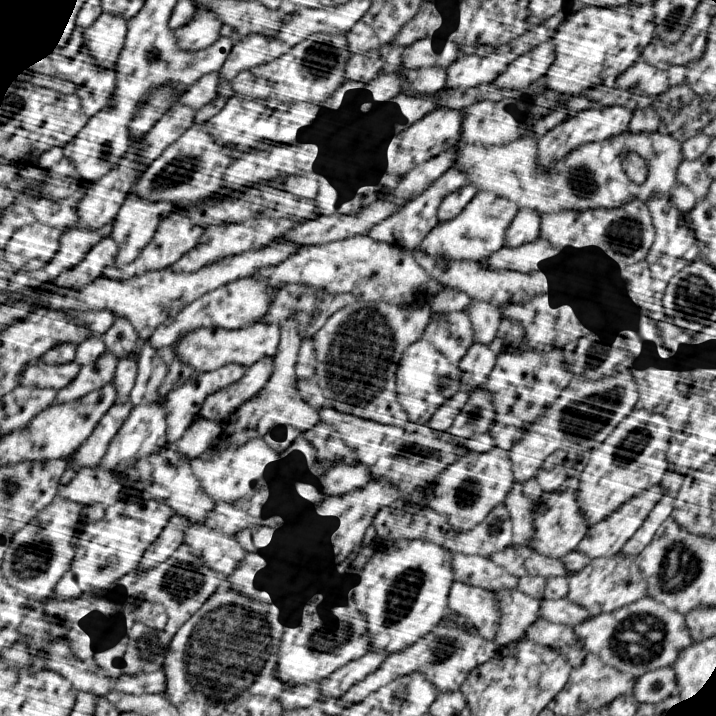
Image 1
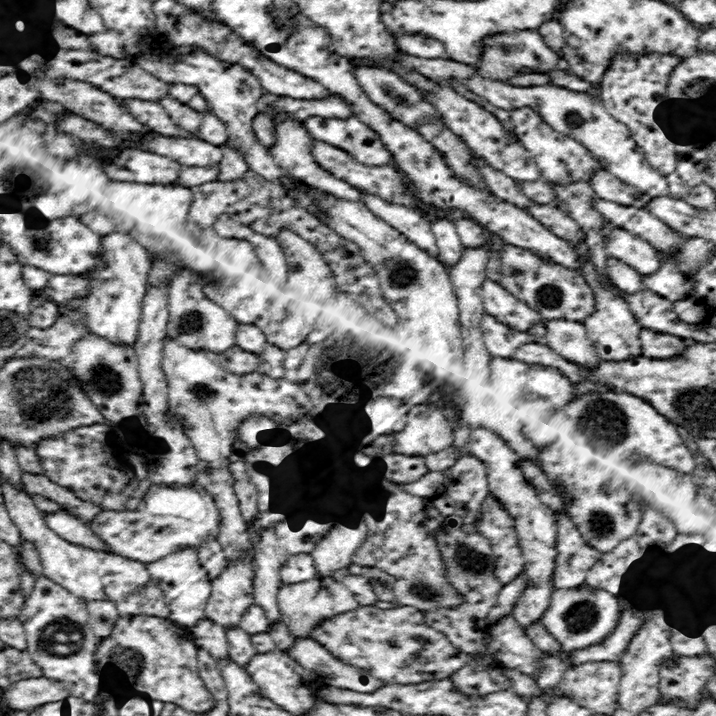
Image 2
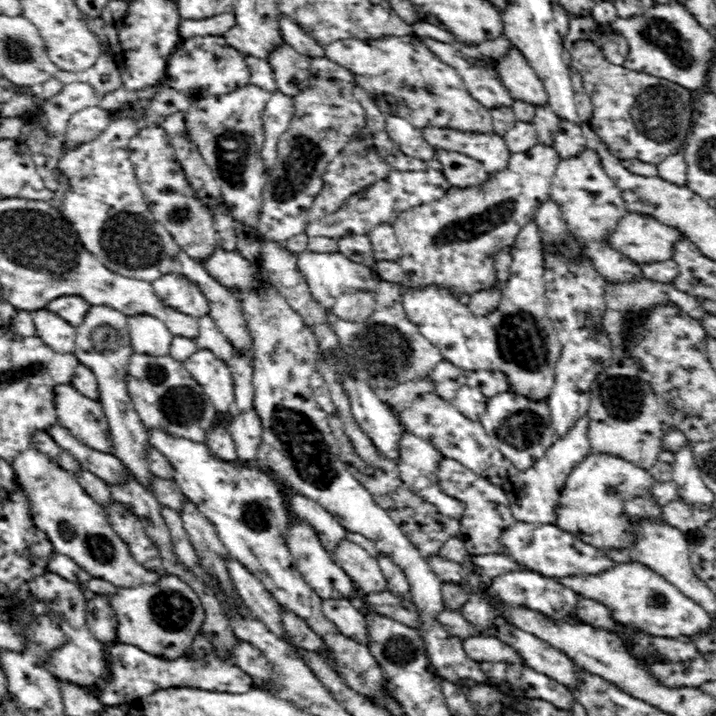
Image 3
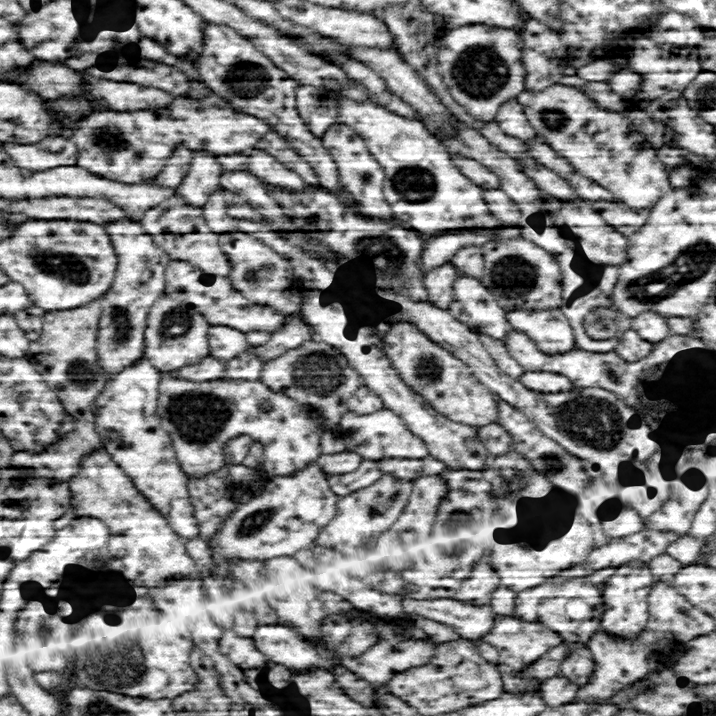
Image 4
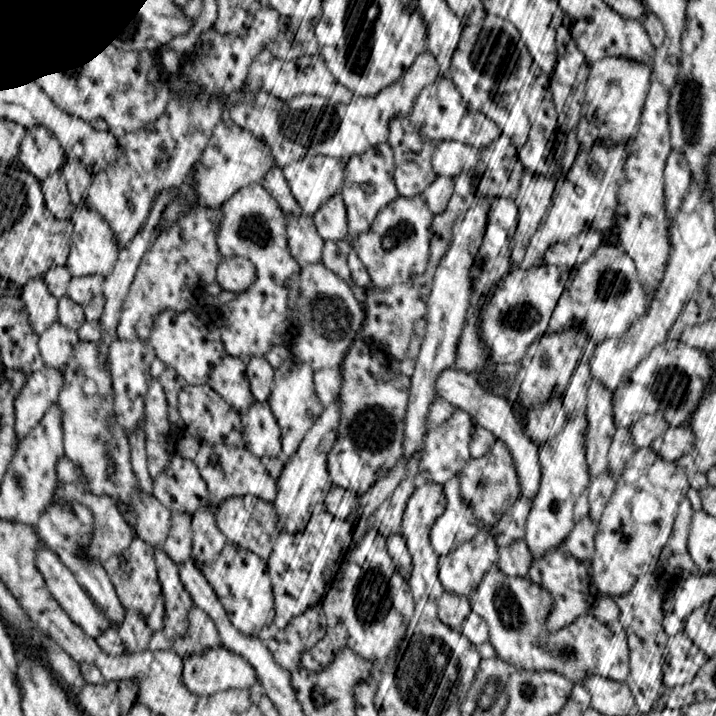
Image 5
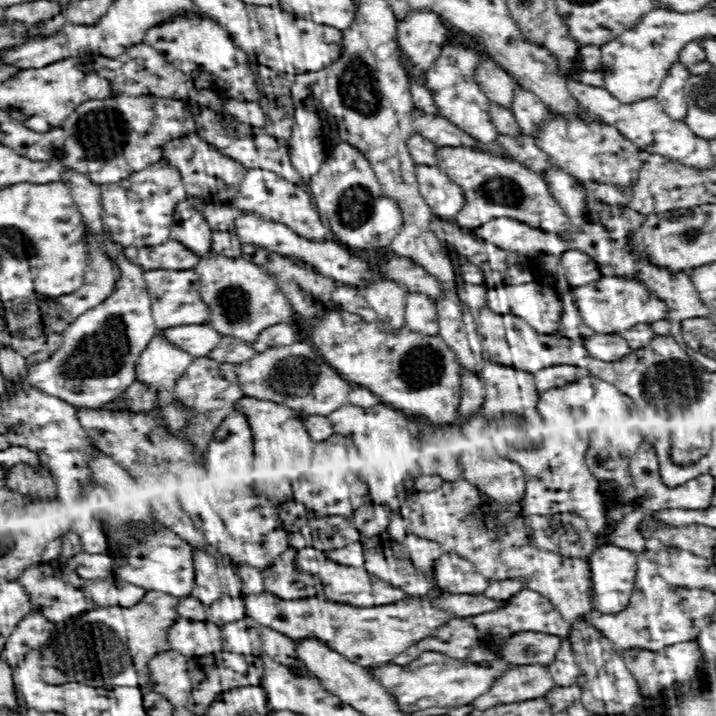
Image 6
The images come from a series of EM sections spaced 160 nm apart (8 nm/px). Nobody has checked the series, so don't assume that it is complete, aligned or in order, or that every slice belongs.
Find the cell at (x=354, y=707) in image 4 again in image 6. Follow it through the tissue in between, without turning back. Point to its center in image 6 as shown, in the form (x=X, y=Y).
(x=279, y=648)

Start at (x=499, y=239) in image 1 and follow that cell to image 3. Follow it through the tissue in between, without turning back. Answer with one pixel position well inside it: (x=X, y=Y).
(x=174, y=290)

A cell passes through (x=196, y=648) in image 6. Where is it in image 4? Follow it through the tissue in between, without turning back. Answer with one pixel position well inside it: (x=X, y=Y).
(x=239, y=650)

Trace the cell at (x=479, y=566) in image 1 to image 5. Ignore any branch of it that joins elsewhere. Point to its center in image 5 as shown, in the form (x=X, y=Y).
(x=252, y=226)

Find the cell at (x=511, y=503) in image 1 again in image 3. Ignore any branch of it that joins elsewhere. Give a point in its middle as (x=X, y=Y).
(x=379, y=203)

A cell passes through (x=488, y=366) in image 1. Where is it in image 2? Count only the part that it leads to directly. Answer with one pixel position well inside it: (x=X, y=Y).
(x=401, y=470)

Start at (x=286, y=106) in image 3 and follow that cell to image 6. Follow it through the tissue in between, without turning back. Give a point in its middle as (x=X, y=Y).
(x=373, y=637)

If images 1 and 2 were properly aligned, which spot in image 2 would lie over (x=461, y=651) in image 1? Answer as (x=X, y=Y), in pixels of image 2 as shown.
(x=164, y=600)

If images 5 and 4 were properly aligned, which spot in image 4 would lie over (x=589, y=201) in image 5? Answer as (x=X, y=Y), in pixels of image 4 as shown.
(x=273, y=91)

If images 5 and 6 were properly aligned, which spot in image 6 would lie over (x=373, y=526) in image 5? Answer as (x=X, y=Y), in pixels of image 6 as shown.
(x=517, y=396)

